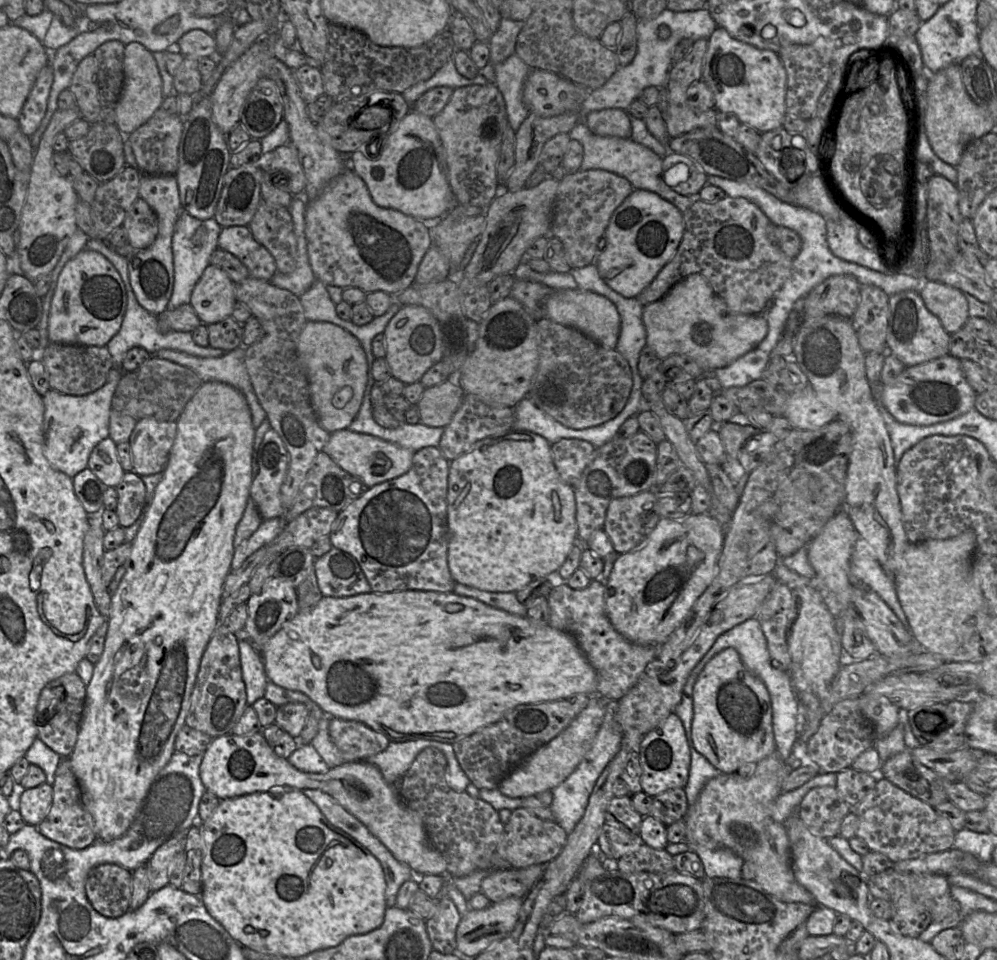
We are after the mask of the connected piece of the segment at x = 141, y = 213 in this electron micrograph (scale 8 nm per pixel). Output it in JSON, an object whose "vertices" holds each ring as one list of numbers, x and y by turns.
{"vertices":[[141,197,130,207,122,226,128,235,128,243,135,250,149,247,158,234,157,215]]}

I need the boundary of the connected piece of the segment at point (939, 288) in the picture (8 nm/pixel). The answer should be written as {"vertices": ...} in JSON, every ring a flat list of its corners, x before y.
{"vertices":[[929,280,919,294,927,309,940,320,949,334,961,329,970,317,968,301,958,288]]}

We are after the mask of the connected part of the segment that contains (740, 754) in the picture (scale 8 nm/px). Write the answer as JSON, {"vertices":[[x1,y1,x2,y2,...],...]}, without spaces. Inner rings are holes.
{"vertices":[[726,648,716,654,694,684,692,740,695,749,720,773,726,774,751,775,759,761,776,752,769,692,763,681,745,667,734,648]]}

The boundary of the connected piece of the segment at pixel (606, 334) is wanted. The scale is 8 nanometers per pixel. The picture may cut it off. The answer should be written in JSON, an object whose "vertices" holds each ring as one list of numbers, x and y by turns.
{"vertices":[[576,289,555,290,545,301,546,318,579,330,606,349,615,349,620,334,620,315,613,302,591,291]]}

